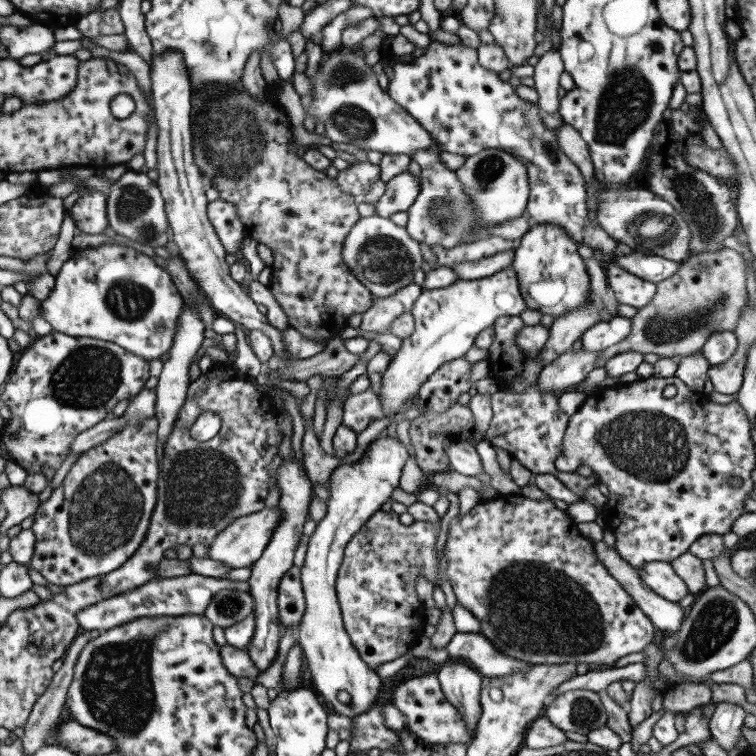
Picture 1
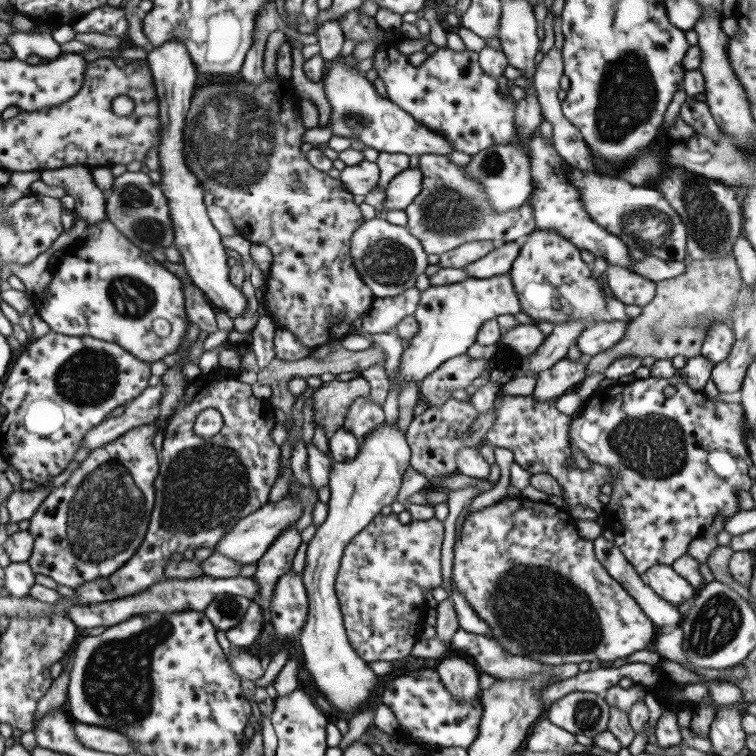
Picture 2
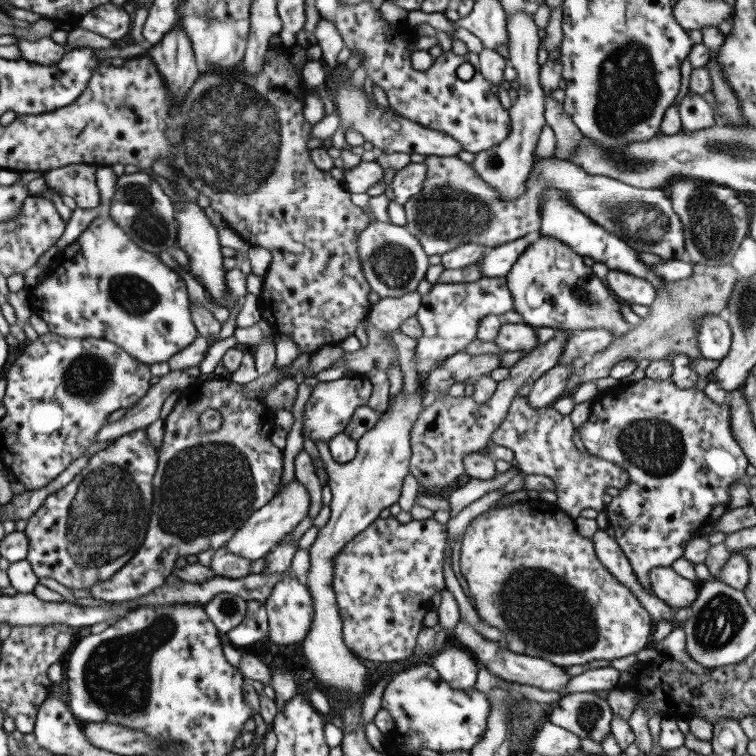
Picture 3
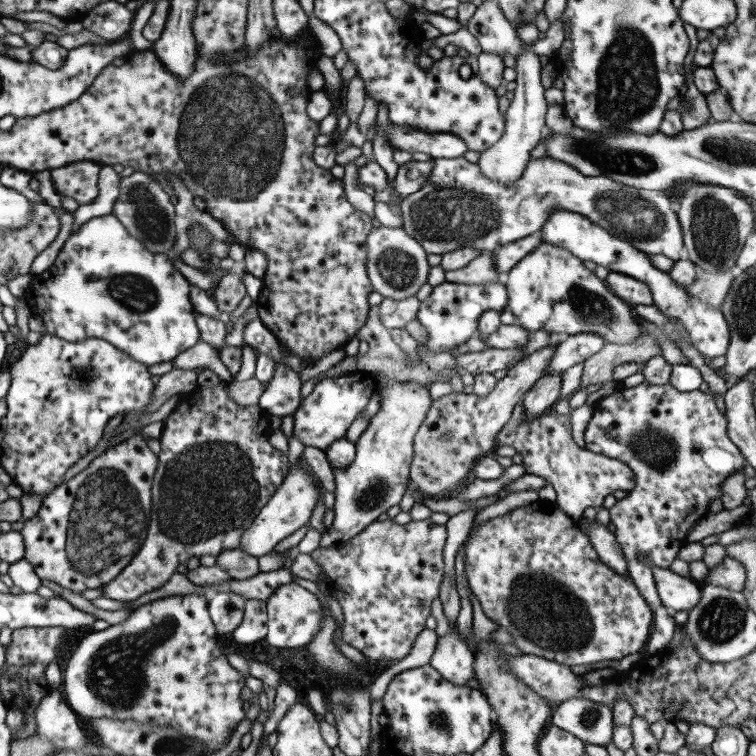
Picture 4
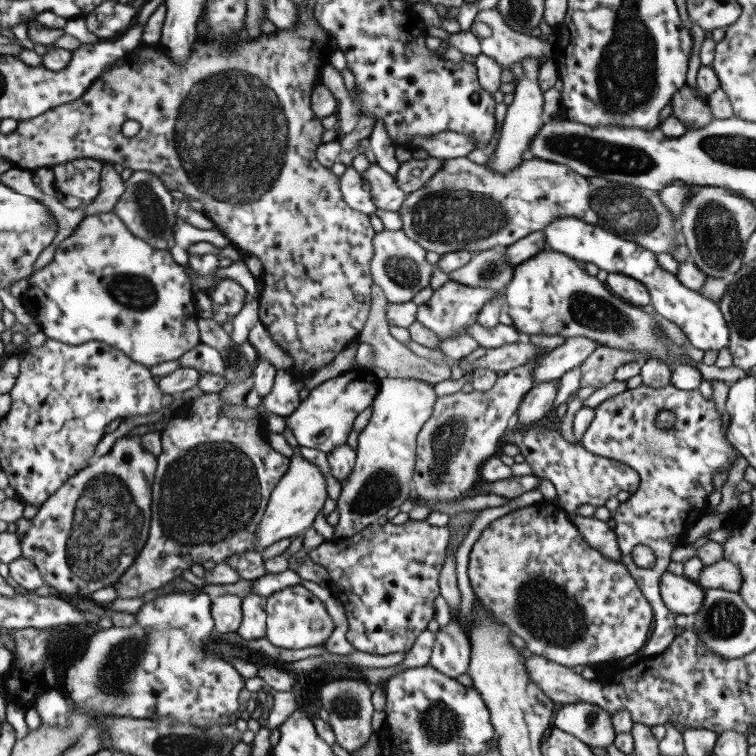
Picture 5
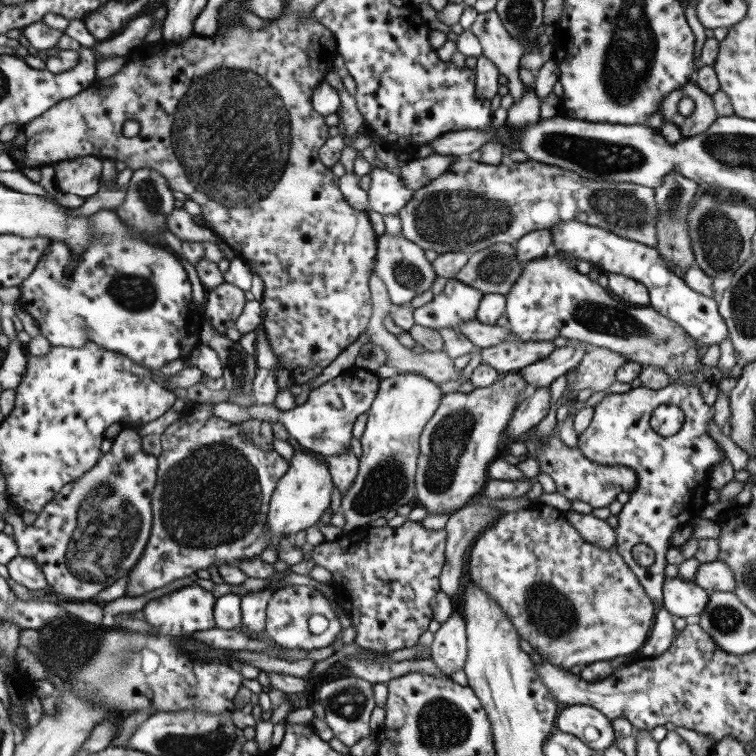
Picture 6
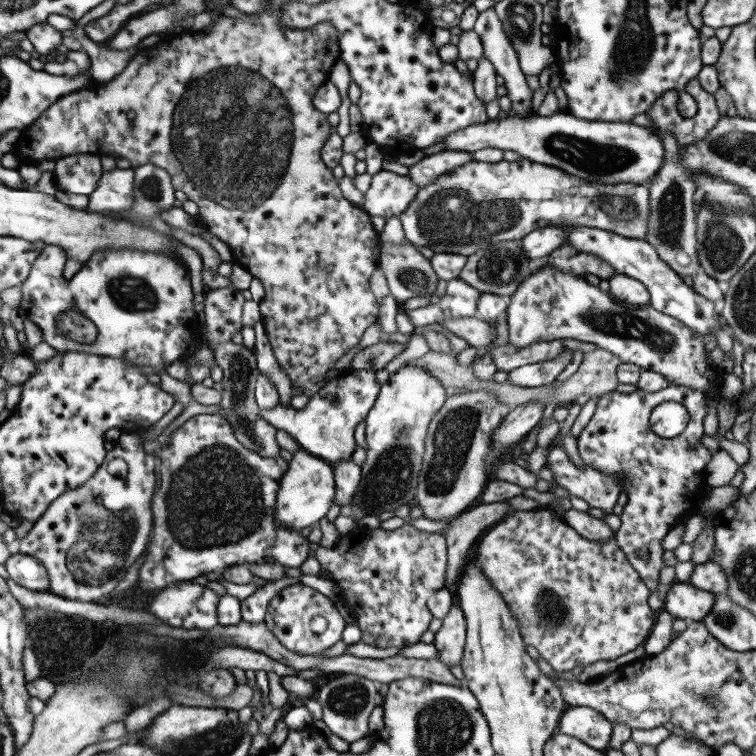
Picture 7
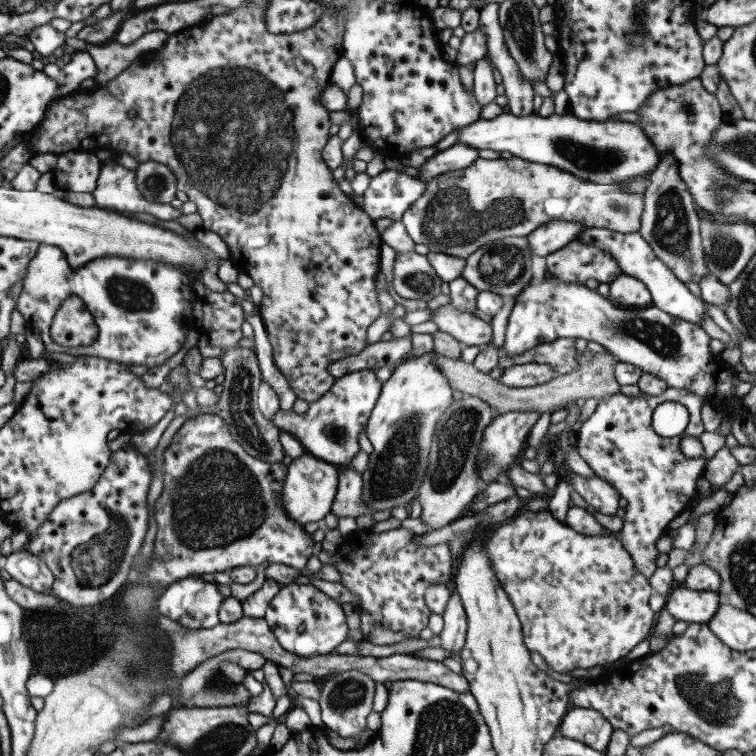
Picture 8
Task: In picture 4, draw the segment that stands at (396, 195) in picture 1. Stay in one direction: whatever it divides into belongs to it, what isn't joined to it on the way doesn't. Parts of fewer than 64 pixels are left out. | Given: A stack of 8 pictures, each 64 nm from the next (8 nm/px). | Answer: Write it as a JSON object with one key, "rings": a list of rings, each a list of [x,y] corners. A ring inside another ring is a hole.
{"rings":[[[432,158],[426,161],[414,161],[411,159],[398,167],[393,187],[401,194],[401,202],[424,186],[432,169]]]}

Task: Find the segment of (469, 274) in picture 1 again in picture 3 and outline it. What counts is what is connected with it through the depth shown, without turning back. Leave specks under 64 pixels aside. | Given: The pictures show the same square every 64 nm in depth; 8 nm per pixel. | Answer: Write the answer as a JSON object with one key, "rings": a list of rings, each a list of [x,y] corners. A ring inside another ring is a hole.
{"rings":[[[540,231],[531,232],[518,240],[488,249],[484,257],[478,262],[483,277],[507,277],[512,265],[525,253],[525,250],[541,237]]]}

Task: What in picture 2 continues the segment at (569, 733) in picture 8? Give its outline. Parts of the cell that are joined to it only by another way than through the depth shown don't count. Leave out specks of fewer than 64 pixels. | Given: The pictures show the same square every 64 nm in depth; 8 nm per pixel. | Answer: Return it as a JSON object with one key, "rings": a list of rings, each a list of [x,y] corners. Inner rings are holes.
{"rings":[[[571,692],[547,704],[544,718],[573,735],[594,738],[607,729],[609,704],[595,692]]]}

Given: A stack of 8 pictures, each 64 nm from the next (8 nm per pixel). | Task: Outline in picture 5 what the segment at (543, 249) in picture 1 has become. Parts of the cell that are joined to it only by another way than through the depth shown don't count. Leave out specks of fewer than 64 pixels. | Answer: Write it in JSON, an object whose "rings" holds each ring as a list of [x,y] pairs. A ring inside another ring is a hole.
{"rings":[[[549,246],[515,267],[514,277],[506,287],[504,302],[508,304],[507,312],[513,326],[524,339],[531,334],[559,334],[564,338],[584,336],[612,349],[645,352],[646,358],[659,358],[671,369],[689,358],[686,348],[669,339],[650,313],[623,301],[605,283],[582,269],[574,258]]]}

